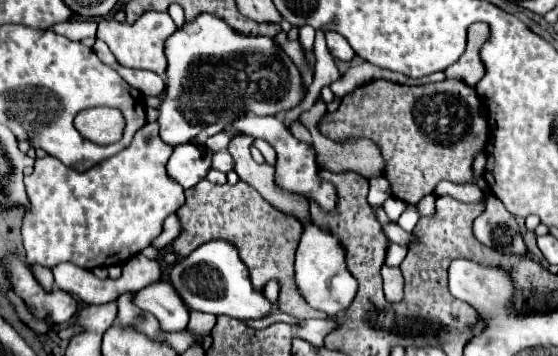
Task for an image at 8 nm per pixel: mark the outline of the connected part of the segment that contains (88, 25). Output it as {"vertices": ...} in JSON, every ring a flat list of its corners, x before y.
{"vertices":[[71,19,51,27,55,33,75,42,80,42,88,37,96,37,97,28,98,24,90,19]]}

